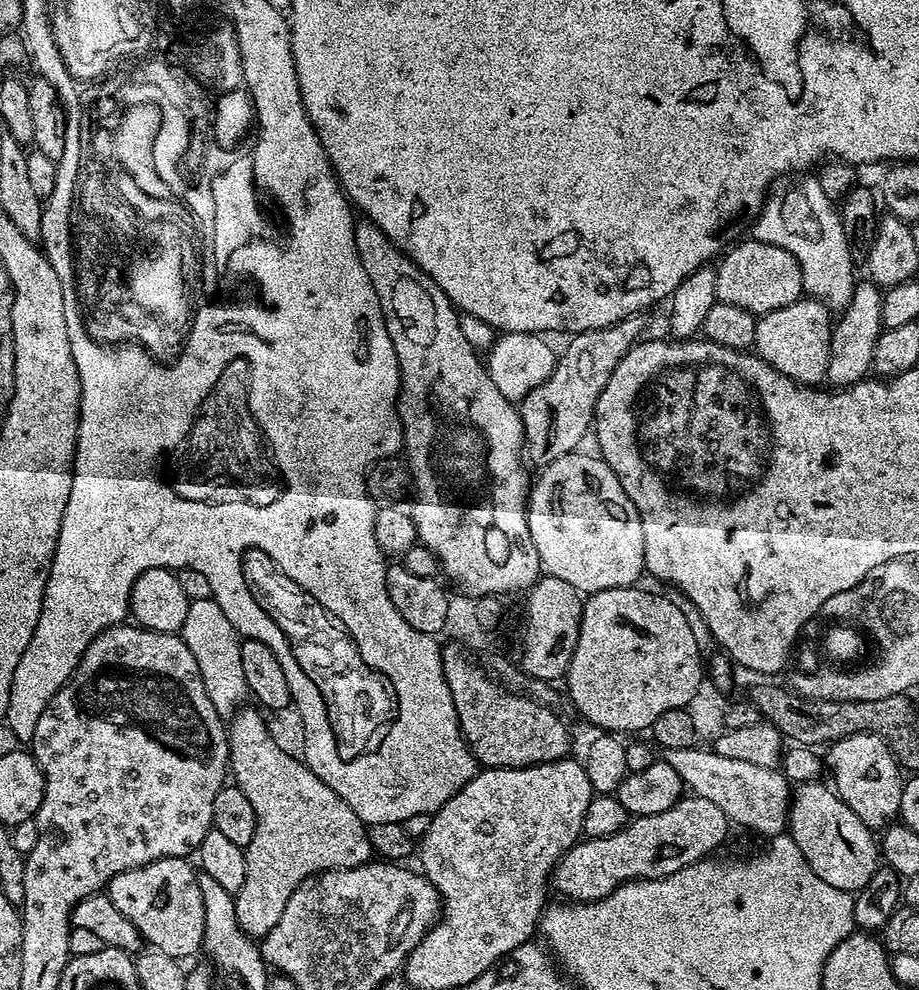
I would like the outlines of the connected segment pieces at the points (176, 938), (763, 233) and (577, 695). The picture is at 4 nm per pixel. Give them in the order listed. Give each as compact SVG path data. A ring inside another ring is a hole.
M179 856L155 860L118 874L106 889L117 910L138 926L141 936L155 951L177 958L199 953L204 947L206 930L206 910L198 886L198 872L188 863Z
M808 174L793 180L796 180L793 184L777 187L765 199L764 207L751 221L751 239L770 246L782 246L782 250L794 254L802 270L804 292L809 297L826 302L829 309L843 310L850 302L852 289L858 280L856 268L852 265L854 250L848 245L842 230L839 211L834 207L834 201L826 198L819 179Z
M640 587L602 590L591 593L584 600L578 646L574 646L574 658L570 658L566 673L568 696L573 706L590 723L597 724L600 727L597 729L612 734L651 729L658 714L666 714L666 710L675 708L687 708L706 672L705 665L700 665L702 653L679 606L667 595L655 596Z

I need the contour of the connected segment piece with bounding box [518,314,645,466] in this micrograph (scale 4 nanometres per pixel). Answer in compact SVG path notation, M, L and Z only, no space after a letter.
M643 315L627 316L609 328L577 332L568 349L557 359L556 366L542 386L534 386L530 394L519 401L520 421L524 427L523 459L529 465L543 466L574 452L582 434L593 427L596 403L614 374L614 366L645 335Z

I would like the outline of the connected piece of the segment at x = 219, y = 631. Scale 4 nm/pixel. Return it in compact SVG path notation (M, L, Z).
M214 598L196 599L189 603L186 622L180 635L195 656L203 676L207 694L222 716L231 715L248 696L245 674L242 672L241 636L237 625L230 622Z

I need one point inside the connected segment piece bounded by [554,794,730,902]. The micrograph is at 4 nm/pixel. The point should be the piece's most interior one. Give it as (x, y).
(649, 847)

